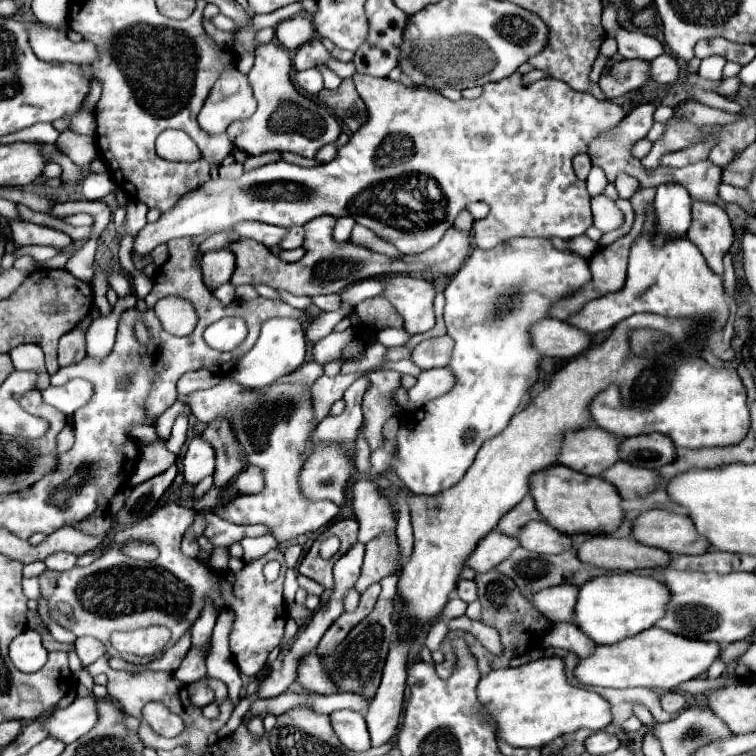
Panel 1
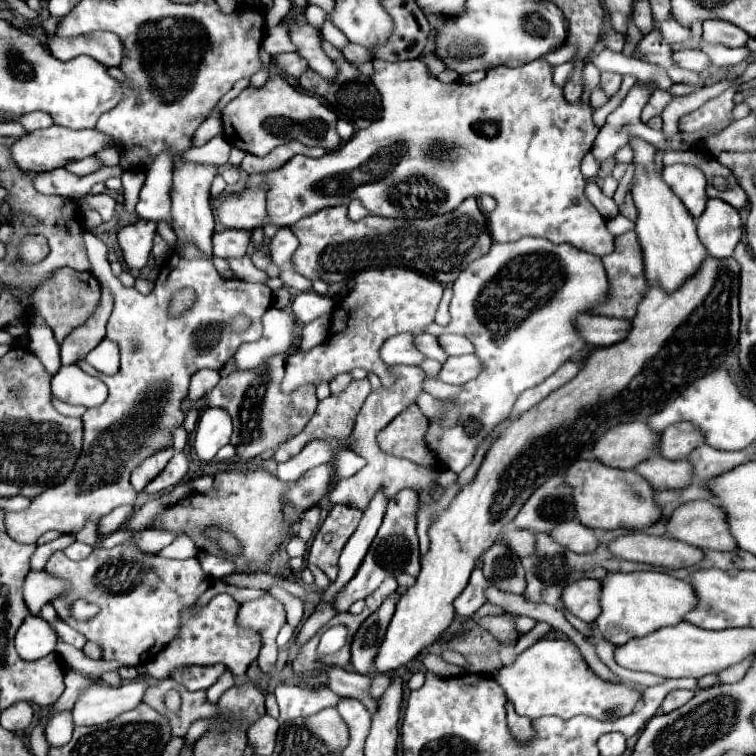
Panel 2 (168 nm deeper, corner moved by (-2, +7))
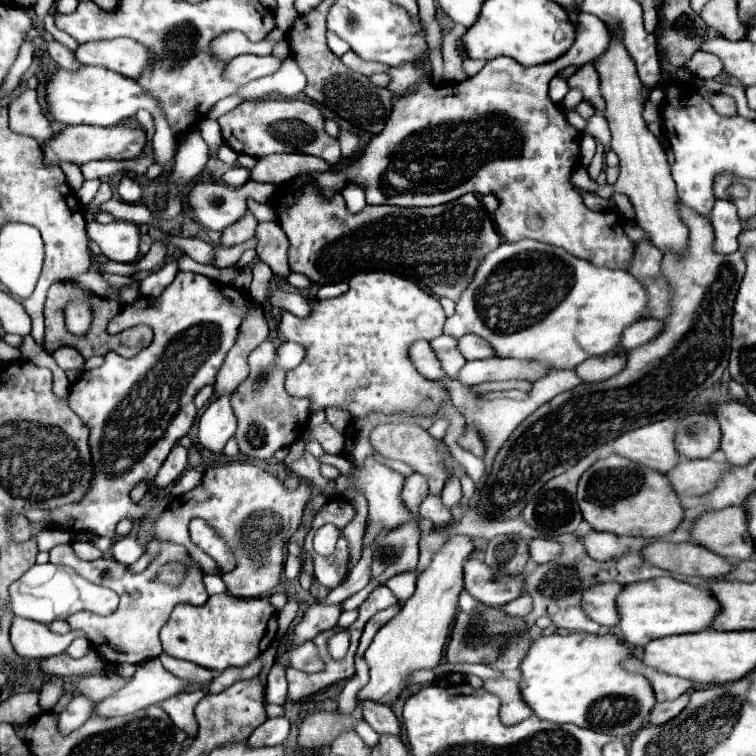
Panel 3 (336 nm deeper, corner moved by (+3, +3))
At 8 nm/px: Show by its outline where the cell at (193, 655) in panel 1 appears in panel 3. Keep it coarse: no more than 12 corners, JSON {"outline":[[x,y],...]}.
{"outline":[[267,599],[177,605],[163,653],[217,673],[263,653]]}

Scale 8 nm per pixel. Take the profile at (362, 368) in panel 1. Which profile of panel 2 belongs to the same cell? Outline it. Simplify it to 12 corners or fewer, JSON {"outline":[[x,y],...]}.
{"outline":[[410,333],[390,337],[380,357],[386,365],[420,365],[426,357]]}

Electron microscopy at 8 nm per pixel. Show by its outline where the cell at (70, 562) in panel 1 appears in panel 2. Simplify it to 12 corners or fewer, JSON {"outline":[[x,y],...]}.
{"outline":[[76,541],[66,547],[70,559],[84,559],[94,547]]}

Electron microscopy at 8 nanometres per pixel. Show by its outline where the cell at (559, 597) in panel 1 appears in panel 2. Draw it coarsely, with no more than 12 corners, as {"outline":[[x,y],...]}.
{"outline":[[580,579],[566,585],[562,603],[582,621],[600,613],[602,581]]}

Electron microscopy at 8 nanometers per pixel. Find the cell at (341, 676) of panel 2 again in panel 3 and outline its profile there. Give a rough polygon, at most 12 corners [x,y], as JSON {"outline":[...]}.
{"outline":[[365,699],[361,713],[377,733],[399,735],[389,705]]}

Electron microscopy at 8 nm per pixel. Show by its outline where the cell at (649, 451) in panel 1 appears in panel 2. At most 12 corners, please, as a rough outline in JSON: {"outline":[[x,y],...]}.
{"outline":[[688,421],[670,425],[658,443],[666,459],[686,459],[702,433]]}

